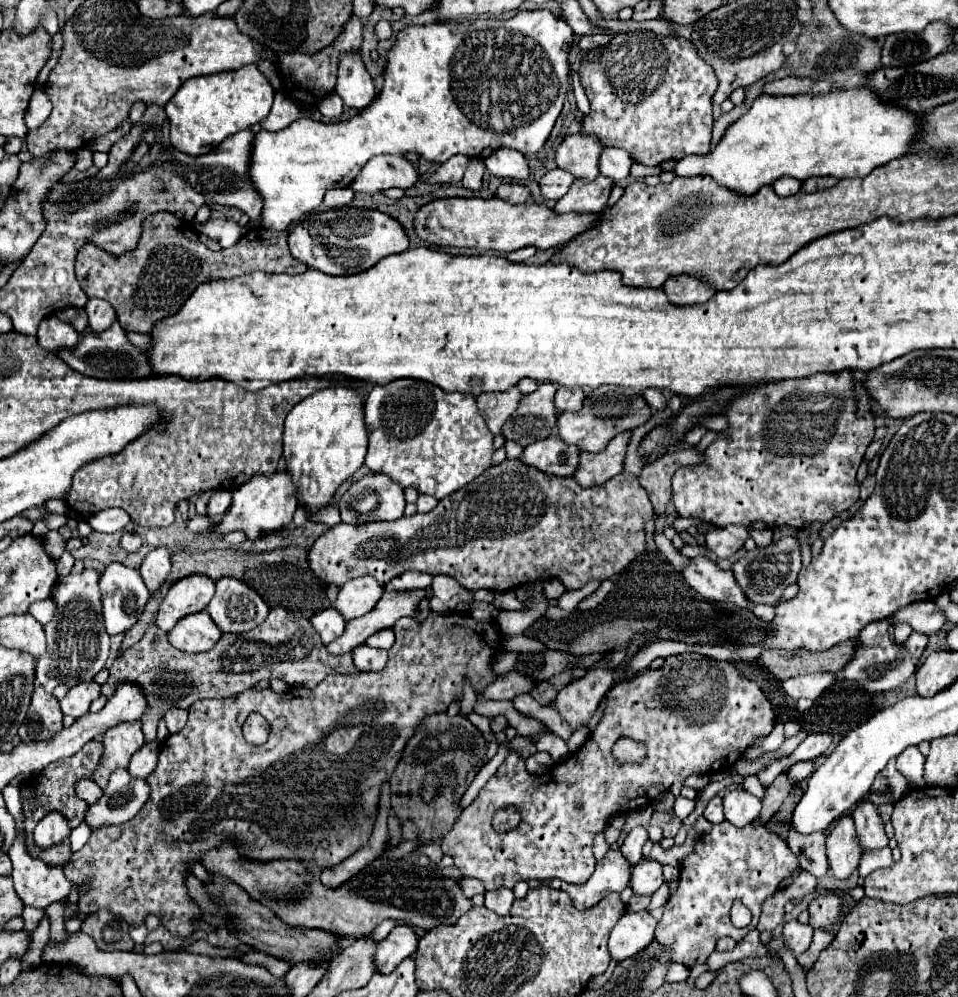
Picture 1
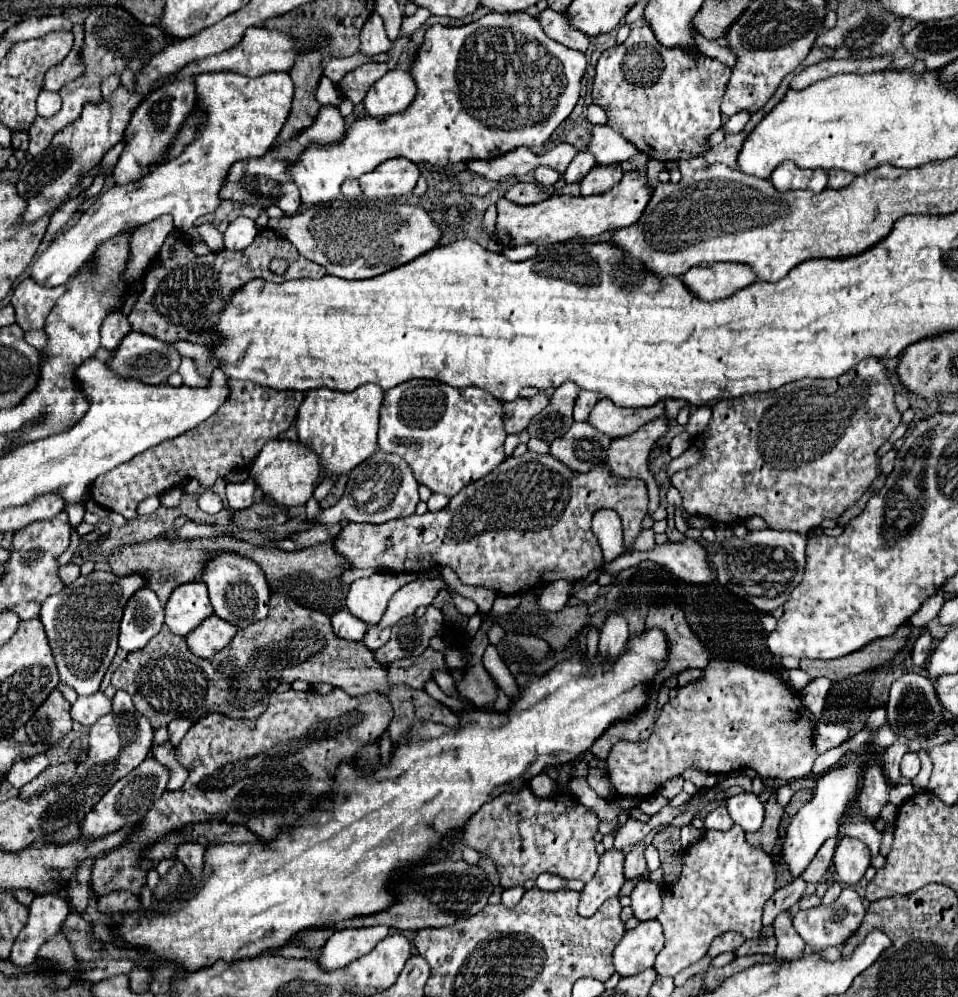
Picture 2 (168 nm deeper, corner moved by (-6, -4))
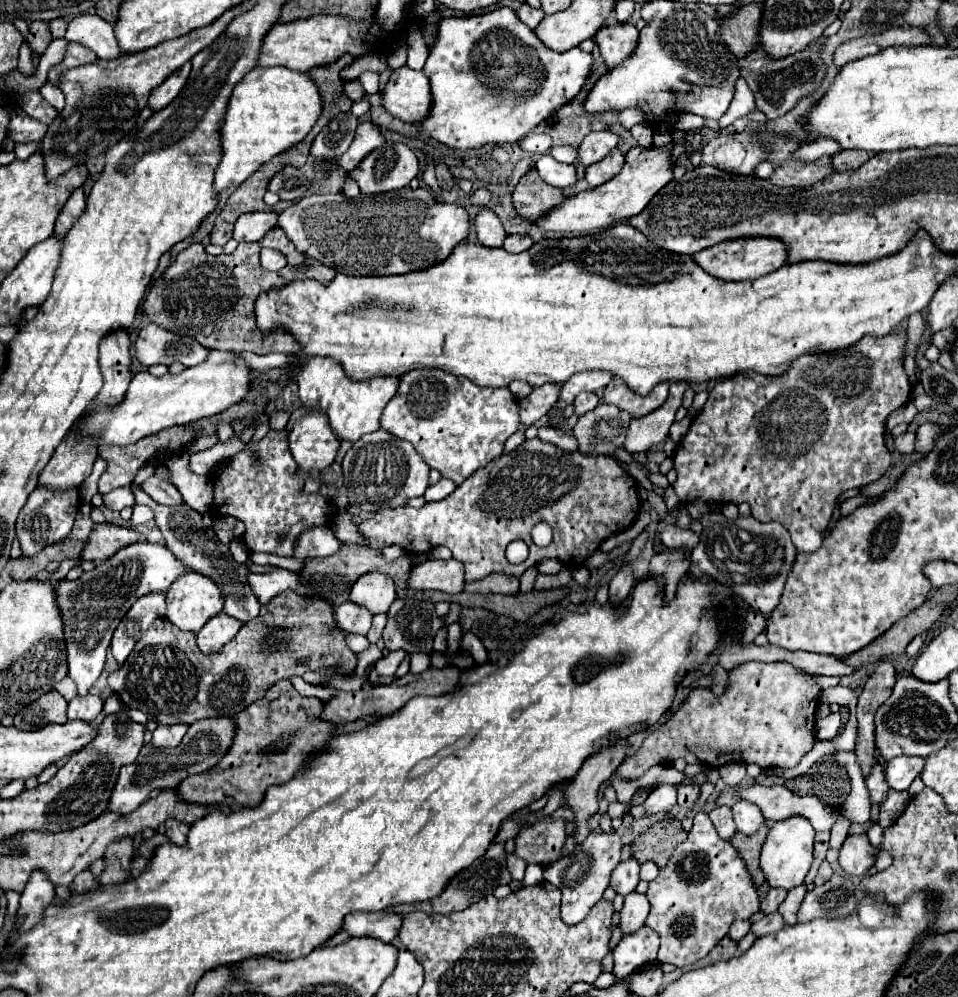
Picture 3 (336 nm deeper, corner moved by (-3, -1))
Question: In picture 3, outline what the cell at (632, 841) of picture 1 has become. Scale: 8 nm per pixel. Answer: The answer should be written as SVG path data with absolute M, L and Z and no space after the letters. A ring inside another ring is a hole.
M628 858L628 860L620 862L620 864L614 868L610 886L616 890L616 894L628 896L630 892L636 890L638 882L640 882L638 870L640 870L640 864L638 864L634 858Z

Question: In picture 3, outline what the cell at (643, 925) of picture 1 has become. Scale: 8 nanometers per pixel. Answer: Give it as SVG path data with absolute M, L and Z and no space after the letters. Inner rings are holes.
M642 926L634 934L624 936L618 946L614 948L614 974L618 978L624 978L632 974L632 970L646 966L648 962L656 962L660 938L656 938L656 932L648 930L648 926Z

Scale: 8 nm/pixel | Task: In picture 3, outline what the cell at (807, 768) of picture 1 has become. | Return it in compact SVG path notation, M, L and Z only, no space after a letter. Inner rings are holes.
M754 782L750 786L736 786L732 792L736 792L742 800L760 806L764 818L770 824L792 816L804 816L814 826L814 830L830 830L838 820L838 812L824 806L818 798L792 794L792 790L788 790L784 784L766 786Z

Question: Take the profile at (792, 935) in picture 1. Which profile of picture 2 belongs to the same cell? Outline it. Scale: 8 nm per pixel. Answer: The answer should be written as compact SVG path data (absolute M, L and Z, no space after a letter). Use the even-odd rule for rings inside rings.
M843 889L833 907L813 907L807 911L799 911L793 919L795 931L813 951L823 951L827 947L839 947L847 941L851 933L855 933L857 907L863 907L863 901L857 897L853 889Z

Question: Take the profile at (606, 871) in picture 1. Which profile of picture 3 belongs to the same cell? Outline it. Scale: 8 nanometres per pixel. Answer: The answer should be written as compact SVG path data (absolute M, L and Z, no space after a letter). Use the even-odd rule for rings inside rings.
M594 830L568 856L544 868L544 880L554 884L562 892L562 920L566 924L582 922L588 916L590 908L602 898L604 890L608 888L610 874L620 862L620 850L622 850L622 840L616 832Z

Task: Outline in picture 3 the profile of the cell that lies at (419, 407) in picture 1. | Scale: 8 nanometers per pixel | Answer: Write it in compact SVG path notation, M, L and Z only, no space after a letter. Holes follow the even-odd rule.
M412 370L400 378L400 390L384 408L382 428L394 436L400 436L414 444L414 448L424 454L430 468L442 472L444 478L452 478L458 484L464 482L472 472L486 466L494 458L498 458L504 450L504 442L518 430L520 416L518 416L518 402L510 394L506 386L490 388L490 386L476 386L468 378L460 378L448 374L444 370Z

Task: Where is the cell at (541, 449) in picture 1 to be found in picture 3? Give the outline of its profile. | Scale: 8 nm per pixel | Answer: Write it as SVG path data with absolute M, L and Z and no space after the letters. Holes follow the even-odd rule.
M600 402L594 410L580 416L574 426L574 436L580 444L580 452L592 456L610 456L614 448L624 446L630 420L632 416L618 406Z

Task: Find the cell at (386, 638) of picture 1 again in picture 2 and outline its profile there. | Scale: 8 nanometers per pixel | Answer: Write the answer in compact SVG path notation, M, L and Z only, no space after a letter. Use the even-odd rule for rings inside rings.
M375 625L369 627L367 635L363 637L363 643L369 647L369 649L379 649L381 645L385 645L389 641L389 635L391 635L391 629L377 629Z

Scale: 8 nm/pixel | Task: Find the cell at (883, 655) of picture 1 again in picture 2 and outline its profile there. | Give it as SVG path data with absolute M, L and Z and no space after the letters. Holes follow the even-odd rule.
M921 631L919 637L917 637L917 641L915 641L915 645L913 645L915 665L917 665L917 667L925 665L925 661L927 661L929 655L931 655L931 651L933 651L933 637L931 637L929 631Z

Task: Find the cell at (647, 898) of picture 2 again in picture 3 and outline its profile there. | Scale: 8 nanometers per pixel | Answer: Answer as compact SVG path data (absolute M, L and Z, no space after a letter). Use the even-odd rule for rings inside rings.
M632 892L628 898L624 898L624 906L620 910L620 930L622 934L632 934L640 926L644 926L644 920L648 916L648 898L644 894Z

